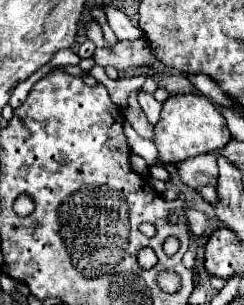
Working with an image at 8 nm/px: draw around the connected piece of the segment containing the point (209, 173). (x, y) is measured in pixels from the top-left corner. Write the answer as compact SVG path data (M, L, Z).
M205 153L199 155L195 159L185 159L183 163L177 165L179 171L179 179L193 189L205 187L205 185L213 185L217 187L217 161L215 161L215 153Z

